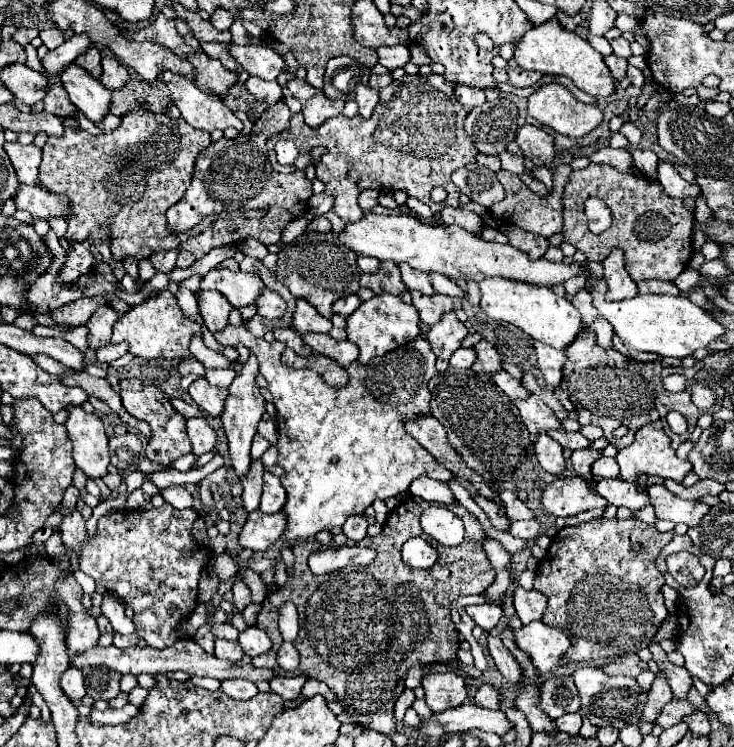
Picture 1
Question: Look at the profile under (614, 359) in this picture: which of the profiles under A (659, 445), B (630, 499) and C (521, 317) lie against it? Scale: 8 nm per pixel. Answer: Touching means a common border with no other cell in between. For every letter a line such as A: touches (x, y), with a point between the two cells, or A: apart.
A: touches (665, 433)
B: apart
C: touches (574, 339)

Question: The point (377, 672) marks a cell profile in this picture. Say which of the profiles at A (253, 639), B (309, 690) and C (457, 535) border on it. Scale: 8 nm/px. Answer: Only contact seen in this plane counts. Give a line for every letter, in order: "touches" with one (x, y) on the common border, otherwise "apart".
A: touches (269, 639)
B: touches (326, 684)
C: touches (463, 527)

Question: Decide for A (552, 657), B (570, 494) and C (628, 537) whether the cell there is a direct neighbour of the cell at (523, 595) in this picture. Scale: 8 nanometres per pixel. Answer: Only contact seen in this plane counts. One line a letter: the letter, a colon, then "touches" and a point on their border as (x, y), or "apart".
A: touches (531, 622)
B: apart
C: touches (546, 603)

